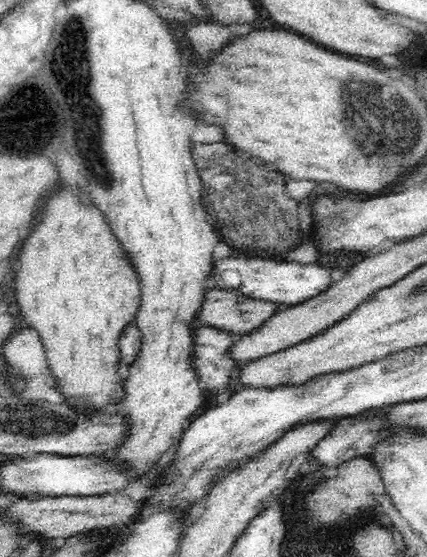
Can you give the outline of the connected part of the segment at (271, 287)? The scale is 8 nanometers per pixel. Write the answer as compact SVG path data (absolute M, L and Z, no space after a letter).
M263 258L217 259L212 264L214 272L211 287L239 290L243 295L253 299L295 306L320 296L331 287L331 273L335 269L321 267L321 264L321 260L312 265L301 265L296 262L277 262Z

